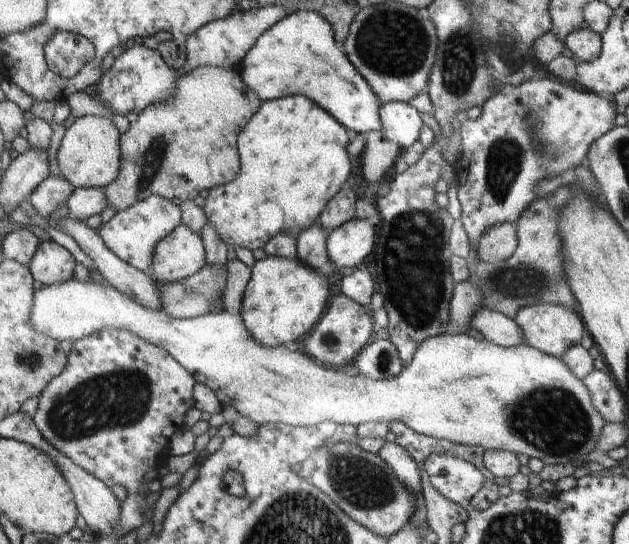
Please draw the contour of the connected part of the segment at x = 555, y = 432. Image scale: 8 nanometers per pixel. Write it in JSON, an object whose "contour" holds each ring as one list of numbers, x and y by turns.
{"contour":[[71,279,67,283,59,283,56,285,46,286,44,289,36,291,35,305,31,309,31,323,35,325,35,329,39,333,45,333,57,341,79,341,85,339,85,337,91,337,95,333,103,333,103,329,125,329,125,331,131,331,147,341,151,341,152,344,163,347,167,349,169,353,173,355,183,365,186,369,189,369,191,373,196,374,197,379,201,383,209,385,213,391,217,392,219,399,223,401,225,406,235,406,240,414,249,416,252,421,255,421,259,426,268,425,269,423,281,423,284,422,287,425,293,425,294,427,310,427,313,425,319,425,319,423,324,423,325,421,335,421,339,424,351,424,357,427,368,422,400,422,407,425,411,430,415,430,416,433,424,434,439,440,448,440,452,443,460,443,463,445,480,446,487,450,504,450,513,453,514,455,524,454,530,459,536,458,541,459,546,465,568,465,582,463,585,457,596,450,597,441,599,441,599,435,603,427,605,427,606,422,599,411,593,407,591,403,591,397,589,396,589,391,587,387,583,385,583,379,577,379,569,367,561,361,560,358,552,357,547,355,547,353,541,353,533,347,528,347,523,345,514,346,511,348,500,347,491,343,486,338,483,341,477,341,473,337,469,337,466,332,461,332,460,334,442,334,441,336,431,337,425,340,419,346,419,351,413,357,413,361,408,367,403,369,403,373,396,377,389,377,388,379,373,380,369,379,367,375,353,375,353,377,343,371,326,368,323,365,319,365,313,357,311,357,306,352,293,351,285,345,279,347,269,347,269,345,263,345,257,341,257,337,251,335,251,329,245,325,245,317,241,313,231,312,231,311,221,311,221,313,209,313,208,315,203,315,203,317,195,318,184,318,184,319,173,319,171,315,167,315,167,311,164,309,149,309,145,305,141,305,139,301,131,299,129,295,125,295,121,289,117,289,113,285,109,284,109,287,105,285,100,285,94,280,90,279,89,282,81,282,77,279]]}

